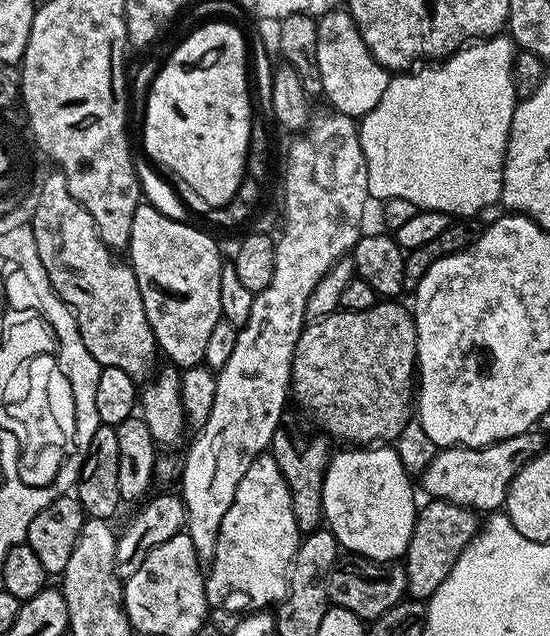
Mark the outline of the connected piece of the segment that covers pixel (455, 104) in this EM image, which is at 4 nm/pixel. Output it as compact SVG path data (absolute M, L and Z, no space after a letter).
M499 33L471 42L433 65L395 74L389 80L379 103L361 117L358 129L368 169L368 189L375 200L404 198L417 209L442 211L451 217L470 217L466 215L474 215L501 200L506 142L510 139L514 108L520 102L515 54L515 44Z

